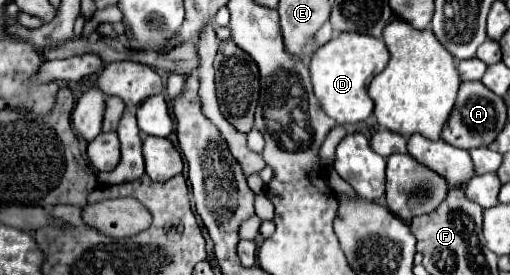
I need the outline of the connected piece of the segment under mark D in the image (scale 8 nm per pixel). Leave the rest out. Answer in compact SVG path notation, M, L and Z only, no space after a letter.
M339 33L335 39L319 47L309 63L313 93L321 109L339 125L365 121L373 113L373 101L367 95L371 79L385 69L389 51L381 39L361 33Z

